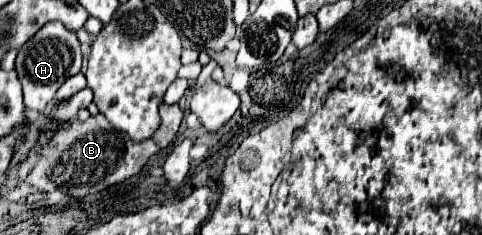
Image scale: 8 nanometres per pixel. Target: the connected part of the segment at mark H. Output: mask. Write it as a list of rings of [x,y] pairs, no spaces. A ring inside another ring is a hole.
[[[58,21],[44,25],[30,41],[26,41],[26,45],[22,45],[16,57],[16,73],[22,83],[26,109],[44,113],[54,103],[54,95],[60,89],[60,85],[68,77],[74,77],[80,71],[80,63],[82,63],[82,53],[76,33],[66,29]]]

